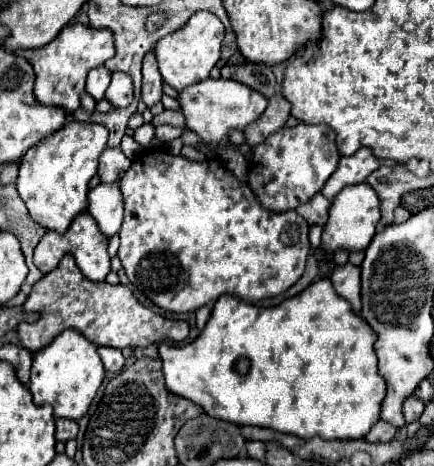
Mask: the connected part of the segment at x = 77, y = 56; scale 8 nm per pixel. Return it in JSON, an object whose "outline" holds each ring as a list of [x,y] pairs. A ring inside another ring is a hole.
{"outline":[[[67,24],[59,36],[49,42],[49,46],[37,50],[19,50],[17,54],[25,56],[35,70],[35,96],[39,102],[57,106],[73,114],[81,106],[81,94],[85,92],[85,78],[91,68],[105,64],[115,54],[113,32],[111,30],[95,30],[83,24]]]}

